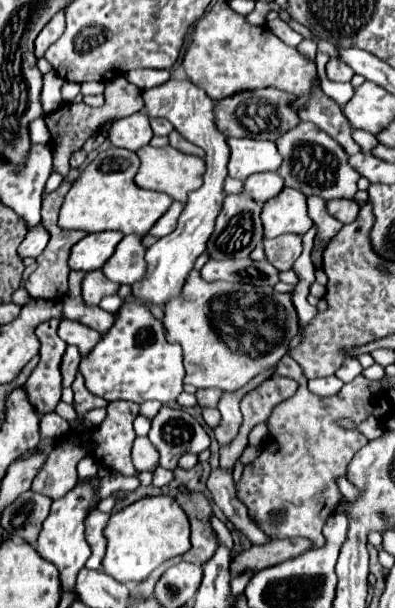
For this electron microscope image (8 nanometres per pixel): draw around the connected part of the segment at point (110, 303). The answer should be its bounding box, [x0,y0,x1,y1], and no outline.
[99,295,122,313]

